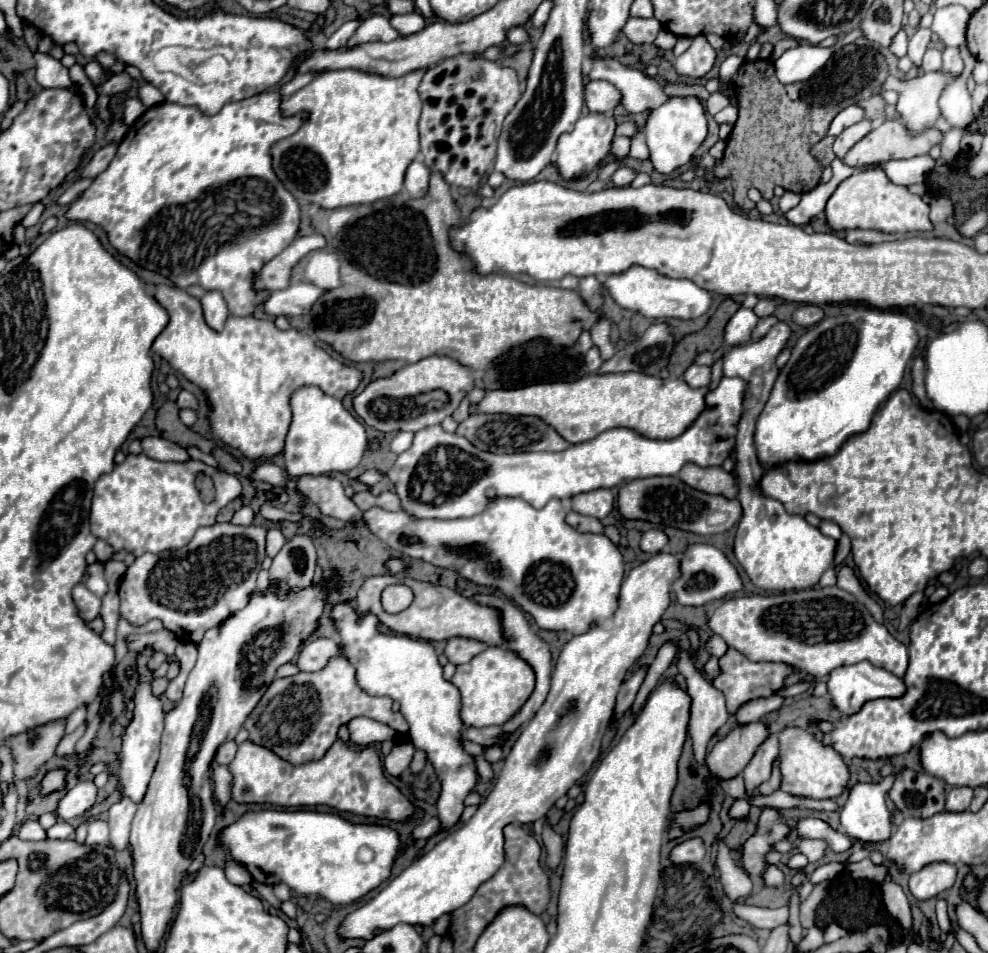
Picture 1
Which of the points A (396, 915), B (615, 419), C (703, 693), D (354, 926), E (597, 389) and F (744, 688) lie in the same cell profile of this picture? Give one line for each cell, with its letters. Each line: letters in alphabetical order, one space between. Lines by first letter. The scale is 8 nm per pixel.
A D
B E
C
F

